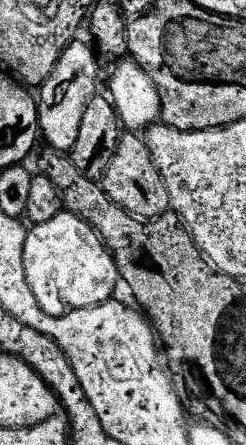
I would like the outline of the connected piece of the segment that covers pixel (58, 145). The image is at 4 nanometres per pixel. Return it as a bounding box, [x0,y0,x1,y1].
[37,40,99,152]

